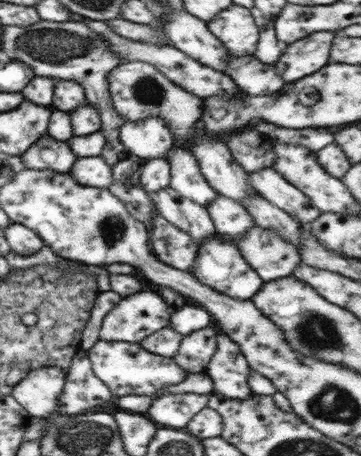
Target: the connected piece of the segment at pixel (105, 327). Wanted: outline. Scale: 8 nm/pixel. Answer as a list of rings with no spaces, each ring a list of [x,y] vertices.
[[[142,291],[122,299],[102,322],[100,340],[138,343],[160,331],[170,321],[168,303],[152,291]]]

